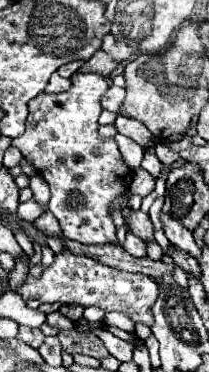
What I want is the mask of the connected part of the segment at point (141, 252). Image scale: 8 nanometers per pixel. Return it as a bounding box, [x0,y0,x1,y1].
[123,232,145,258]

